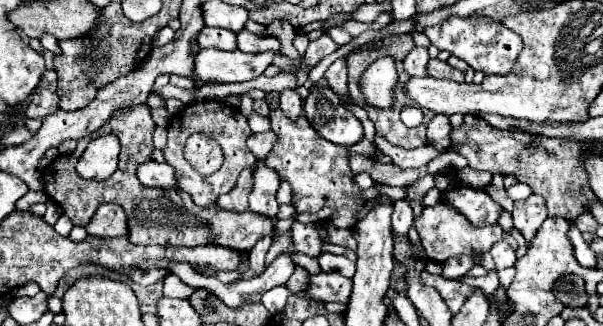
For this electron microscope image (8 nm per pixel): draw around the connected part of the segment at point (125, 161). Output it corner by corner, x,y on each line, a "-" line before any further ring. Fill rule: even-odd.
137,104
129,108
115,110
113,116
105,126
101,126
97,132
85,136
77,142
77,148
71,154
61,154
43,170
43,184
47,194
61,206
63,214
75,224
75,226
87,226
93,218
95,210
101,202
113,202
119,204
129,218
129,240
133,244
141,246
203,246
209,242
209,234
213,240
221,246
229,246
233,250
251,250
257,240
263,236
273,234
275,220
265,218
263,214
243,212
243,214
229,214
225,210
219,210
217,206
199,208
193,204
191,196
183,190
155,190
147,188
137,178
137,166
151,159
154,150
153,132
155,123
152,120
147,104
-
99,134
117,134
120,141
120,154
117,170
113,176
109,176
103,182
97,180
85,180
77,174
76,164
78,158
85,150
85,146
97,138

